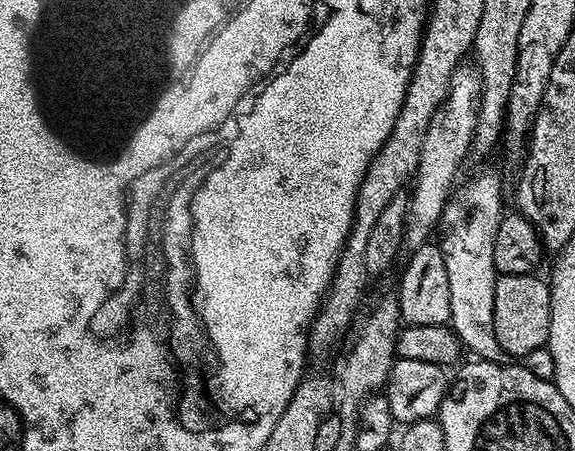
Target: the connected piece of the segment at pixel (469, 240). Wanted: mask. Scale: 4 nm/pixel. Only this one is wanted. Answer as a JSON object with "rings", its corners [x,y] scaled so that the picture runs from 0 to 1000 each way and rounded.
{"rings":[[[845,375],[828,386],[812,415],[791,417],[777,439],[763,490],[762,545],[772,565],[779,645],[784,647],[779,716],[802,767],[837,800],[885,809],[890,800],[887,783],[870,769],[859,729],[861,627],[866,616],[861,525],[875,477],[873,401],[859,377]]]}

